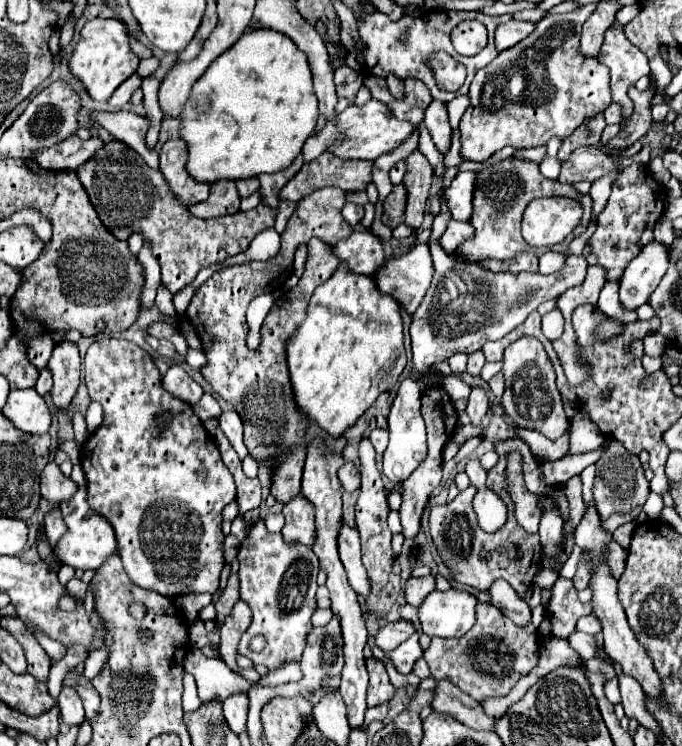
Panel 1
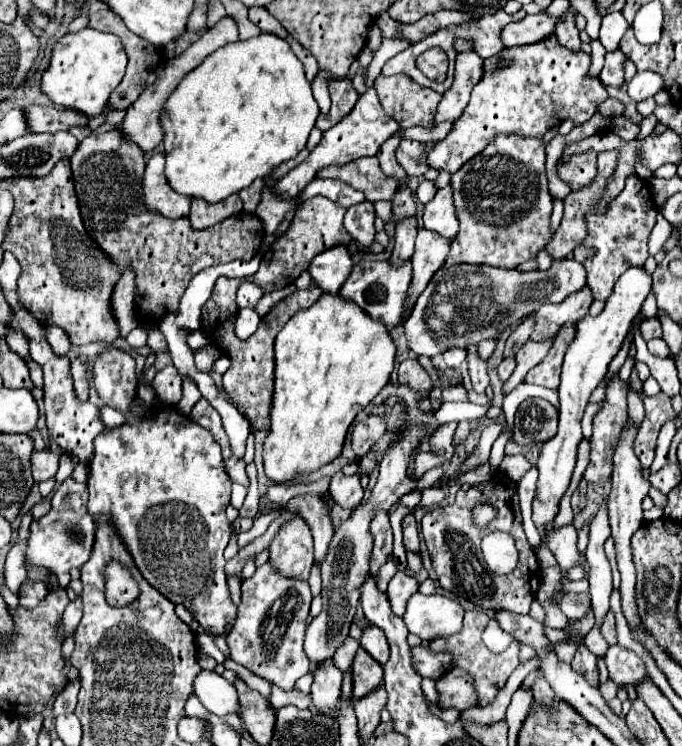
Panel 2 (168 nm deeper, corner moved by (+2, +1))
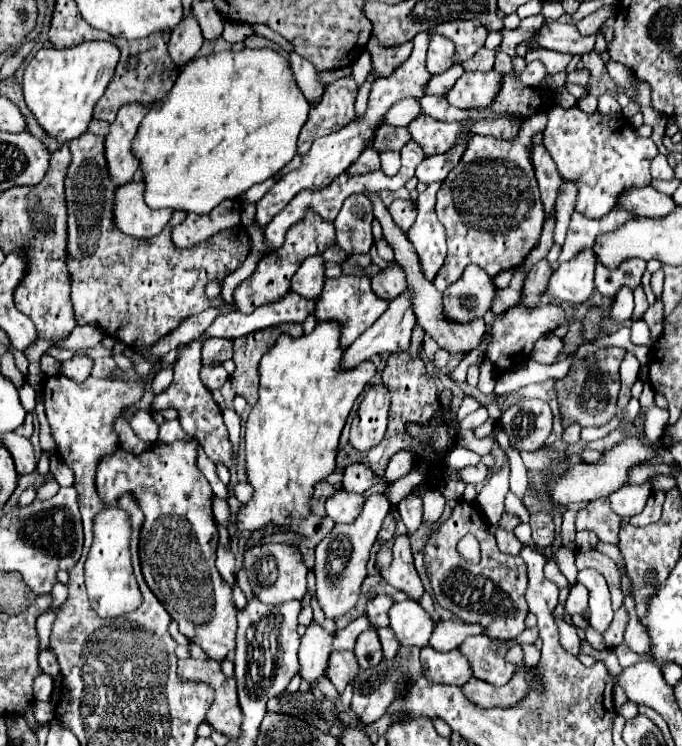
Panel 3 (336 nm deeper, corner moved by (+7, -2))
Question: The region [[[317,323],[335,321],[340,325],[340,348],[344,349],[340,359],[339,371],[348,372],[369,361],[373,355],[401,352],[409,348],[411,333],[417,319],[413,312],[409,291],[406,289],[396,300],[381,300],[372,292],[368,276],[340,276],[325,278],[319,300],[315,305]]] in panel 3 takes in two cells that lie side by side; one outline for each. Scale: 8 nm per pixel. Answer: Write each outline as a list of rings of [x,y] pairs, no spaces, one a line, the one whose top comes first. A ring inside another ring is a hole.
[[[340,276],[335,279],[325,278],[319,300],[315,305],[314,317],[317,323],[335,321],[340,325],[340,348],[347,349],[358,337],[363,336],[367,329],[386,311],[389,302],[381,300],[372,292],[371,279],[368,276]]]
[[[406,289],[402,295],[396,297],[396,300],[389,302],[386,311],[378,318],[363,336],[358,337],[352,345],[344,349],[340,359],[339,371],[348,372],[363,364],[364,361],[369,361],[373,355],[382,353],[401,352],[409,348],[411,341],[411,333],[416,325],[417,319],[413,312],[412,301],[410,300],[409,291]]]

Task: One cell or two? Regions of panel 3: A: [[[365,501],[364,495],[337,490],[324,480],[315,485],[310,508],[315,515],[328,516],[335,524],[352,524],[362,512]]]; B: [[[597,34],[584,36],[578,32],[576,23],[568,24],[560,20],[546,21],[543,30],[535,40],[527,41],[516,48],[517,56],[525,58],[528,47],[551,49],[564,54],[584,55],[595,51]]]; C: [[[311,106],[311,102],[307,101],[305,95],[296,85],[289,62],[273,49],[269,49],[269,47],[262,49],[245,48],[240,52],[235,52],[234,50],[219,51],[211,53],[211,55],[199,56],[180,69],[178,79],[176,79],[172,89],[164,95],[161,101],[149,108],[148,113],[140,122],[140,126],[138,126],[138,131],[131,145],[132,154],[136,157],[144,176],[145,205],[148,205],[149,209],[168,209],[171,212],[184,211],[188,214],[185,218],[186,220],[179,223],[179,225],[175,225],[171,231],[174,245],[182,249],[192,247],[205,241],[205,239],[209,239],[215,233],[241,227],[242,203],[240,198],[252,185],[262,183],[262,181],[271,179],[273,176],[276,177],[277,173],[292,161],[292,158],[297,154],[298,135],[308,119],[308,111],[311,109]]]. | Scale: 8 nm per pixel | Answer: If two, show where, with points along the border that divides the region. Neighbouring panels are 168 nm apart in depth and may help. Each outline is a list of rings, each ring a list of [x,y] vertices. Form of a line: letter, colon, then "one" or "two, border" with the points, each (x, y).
A: two, border (336, 489), (324, 502), (326, 515)
B: one
C: two, border (239, 199), (222, 200), (206, 214), (198, 215), (195, 212), (188, 214)

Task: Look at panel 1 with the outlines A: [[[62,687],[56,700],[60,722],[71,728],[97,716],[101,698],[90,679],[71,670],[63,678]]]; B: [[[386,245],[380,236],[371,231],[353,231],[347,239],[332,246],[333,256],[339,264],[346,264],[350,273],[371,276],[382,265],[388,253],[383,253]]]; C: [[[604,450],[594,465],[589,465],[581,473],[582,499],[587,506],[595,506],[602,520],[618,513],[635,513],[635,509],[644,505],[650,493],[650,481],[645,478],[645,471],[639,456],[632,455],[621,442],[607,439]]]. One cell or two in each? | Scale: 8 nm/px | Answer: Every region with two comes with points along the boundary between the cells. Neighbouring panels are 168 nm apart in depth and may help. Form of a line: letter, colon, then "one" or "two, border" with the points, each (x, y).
A: two, border (63, 688), (70, 686), (74, 689), (82, 703), (86, 719)
B: one
C: two, border (594, 464), (595, 474), (592, 485), (591, 504)

